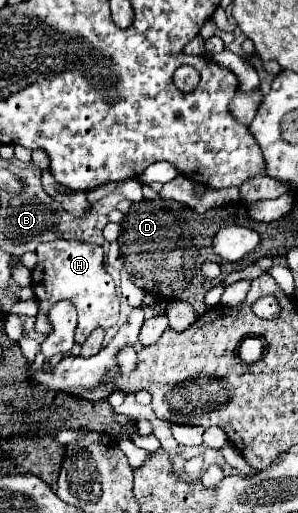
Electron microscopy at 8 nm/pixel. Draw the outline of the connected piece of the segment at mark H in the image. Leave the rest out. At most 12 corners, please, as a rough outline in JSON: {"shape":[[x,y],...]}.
{"shape":[[86,241],[40,243],[32,269],[36,333],[68,299],[76,341],[118,321],[104,251]]}

